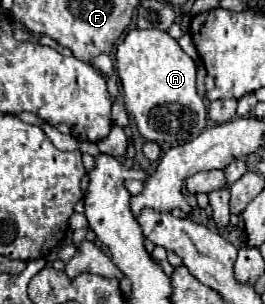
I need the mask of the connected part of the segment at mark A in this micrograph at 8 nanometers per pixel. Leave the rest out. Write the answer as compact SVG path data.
M156 28L130 30L124 40L116 46L116 72L122 84L124 106L128 116L136 122L138 132L160 146L178 146L196 138L206 128L206 106L196 92L196 66L194 60L178 46L178 42L168 32L158 32Z

